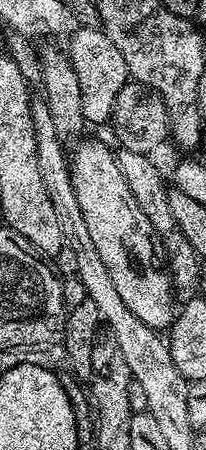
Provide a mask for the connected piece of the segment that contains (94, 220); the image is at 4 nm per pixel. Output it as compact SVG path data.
M82 139L76 145L77 153L72 153L69 173L93 248L99 250L99 258L103 258L111 283L127 310L131 310L139 322L147 322L147 326L168 329L179 311L179 304L175 299L174 277L159 247L159 233L147 222L143 210L139 210L135 194L131 194L119 171L114 149L109 149L101 140L89 139Z

